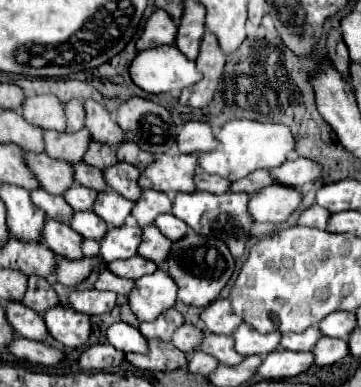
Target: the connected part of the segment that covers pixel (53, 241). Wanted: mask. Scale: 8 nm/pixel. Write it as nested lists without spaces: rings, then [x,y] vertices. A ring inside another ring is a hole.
[[[46,218],[40,240],[56,256],[64,256],[64,258],[70,258],[70,260],[78,260],[82,256],[82,252],[80,252],[82,236],[76,234],[68,224],[60,224],[60,222],[54,222],[52,218]]]

